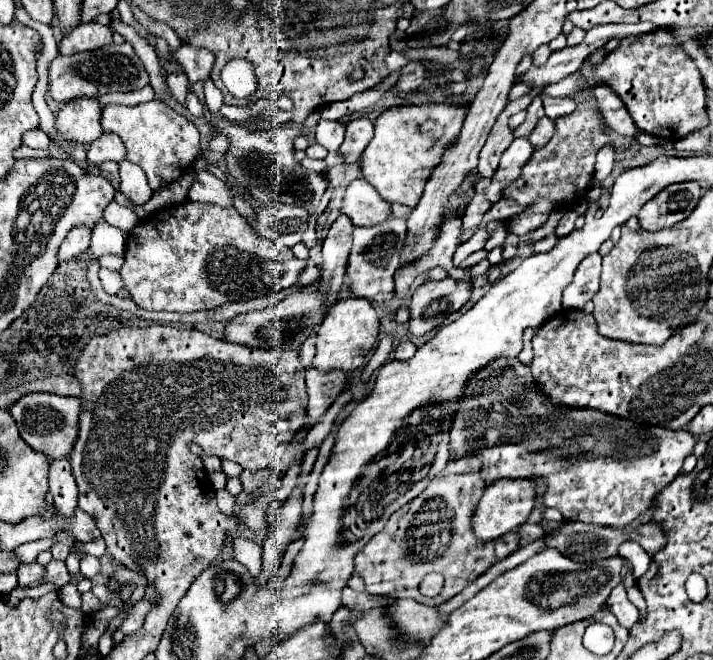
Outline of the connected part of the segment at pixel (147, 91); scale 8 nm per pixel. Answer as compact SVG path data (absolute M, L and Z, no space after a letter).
M144 86L144 88L138 88L138 90L132 90L132 92L122 92L122 94L104 94L100 96L100 104L106 106L106 104L112 104L112 102L120 102L120 104L128 104L128 106L135 106L140 103L154 100L155 94L152 90L152 86Z

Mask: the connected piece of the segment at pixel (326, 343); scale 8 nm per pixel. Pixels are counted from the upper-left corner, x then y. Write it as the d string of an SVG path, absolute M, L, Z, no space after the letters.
M352 296L352 298L336 300L336 304L326 314L324 322L318 326L316 336L318 336L318 342L316 342L318 352L312 364L318 370L332 370L332 368L342 370L342 372L356 370L364 362L364 356L370 352L370 348L376 342L378 314L366 298Z

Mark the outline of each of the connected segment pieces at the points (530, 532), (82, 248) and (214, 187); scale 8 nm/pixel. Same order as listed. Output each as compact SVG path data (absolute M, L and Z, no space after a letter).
M526 522L524 526L520 526L518 532L520 532L520 546L526 546L526 544L530 544L536 538L540 538L540 536L546 534L546 530L542 528L542 524L530 524L530 522Z
M76 226L68 232L66 240L62 242L58 250L58 262L66 262L70 258L76 258L78 254L86 252L90 246L90 230L86 226Z
M194 170L196 180L192 182L188 190L188 200L198 200L198 202L210 202L218 206L232 206L232 196L230 190L222 180L218 180L214 174L208 170Z

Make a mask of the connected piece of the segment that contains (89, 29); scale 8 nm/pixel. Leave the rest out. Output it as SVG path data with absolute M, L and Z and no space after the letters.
M98 22L78 24L70 30L60 42L60 54L74 54L84 50L96 50L106 44L112 44L112 30L108 26L102 26Z

